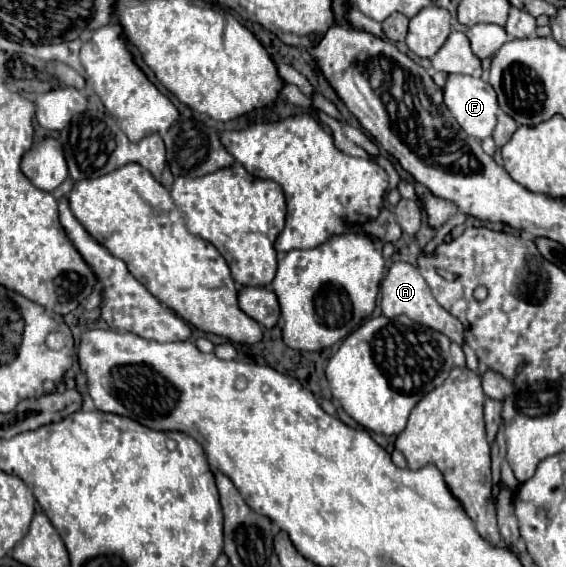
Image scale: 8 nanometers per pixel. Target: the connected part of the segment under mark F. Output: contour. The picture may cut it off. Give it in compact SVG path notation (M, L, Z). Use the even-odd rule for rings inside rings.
M448 75L446 85L444 85L444 103L450 109L450 113L454 115L454 119L458 121L458 125L476 139L488 139L494 133L494 125L498 123L496 113L498 113L498 99L496 93L492 89L490 83L476 79L476 77L468 77L468 75Z

